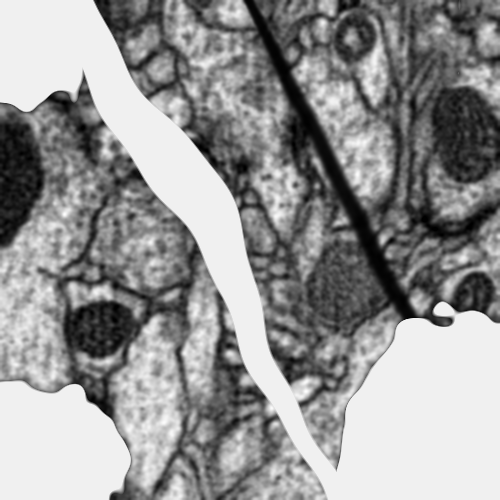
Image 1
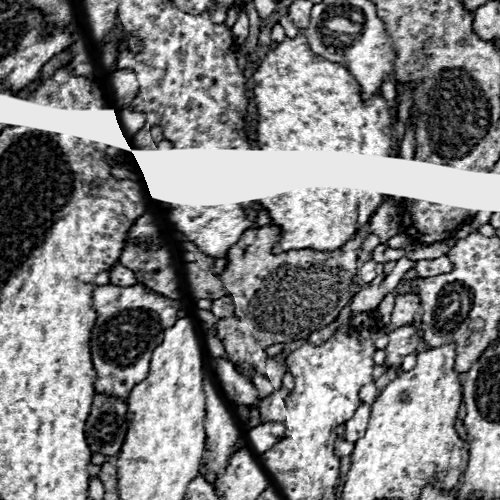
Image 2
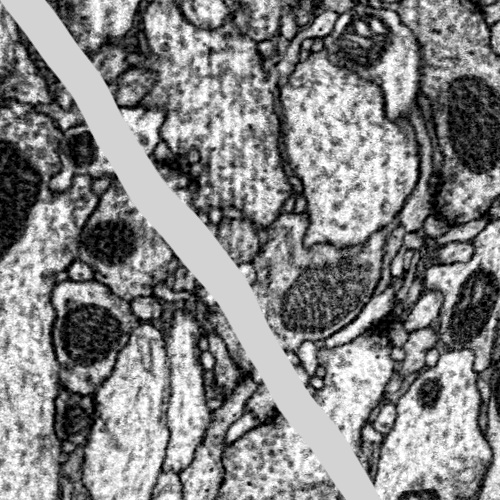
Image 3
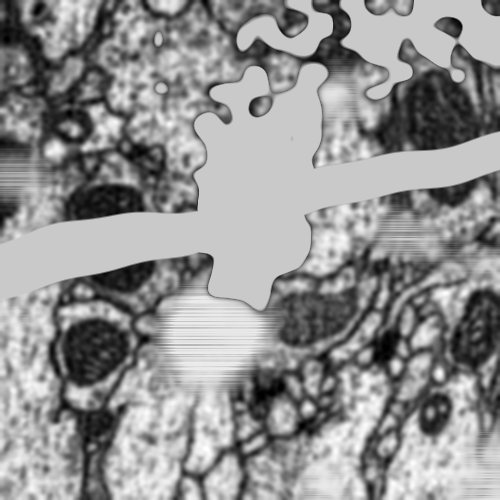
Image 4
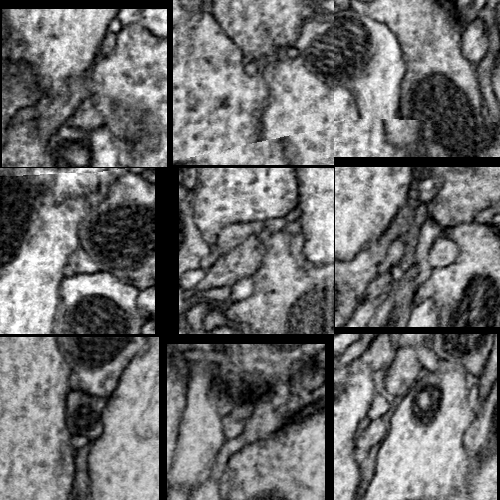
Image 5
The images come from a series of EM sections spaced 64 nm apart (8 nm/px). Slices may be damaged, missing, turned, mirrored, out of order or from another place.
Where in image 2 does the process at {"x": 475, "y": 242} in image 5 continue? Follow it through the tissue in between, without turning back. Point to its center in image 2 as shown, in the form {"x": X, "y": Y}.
{"x": 461, "y": 307}

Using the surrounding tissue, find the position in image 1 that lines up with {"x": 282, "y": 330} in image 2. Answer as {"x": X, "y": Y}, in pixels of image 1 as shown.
{"x": 336, "y": 315}

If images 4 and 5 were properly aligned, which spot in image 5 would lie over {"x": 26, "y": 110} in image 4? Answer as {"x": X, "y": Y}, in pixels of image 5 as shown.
{"x": 32, "y": 135}

